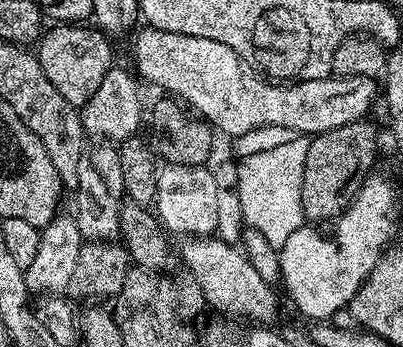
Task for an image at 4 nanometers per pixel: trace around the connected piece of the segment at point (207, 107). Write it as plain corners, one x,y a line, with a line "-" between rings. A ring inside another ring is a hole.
149,24
143,27
143,30
134,38
135,67
133,66
133,69
137,77
147,78
152,85
163,86
168,93
183,98
194,109
191,111
209,123
219,135
237,136
257,126
292,128
295,135
323,134
349,122
363,121
369,115
372,104
380,98
379,83
368,76
352,76
351,78
331,76
320,80
291,81
289,85
279,84
255,72
239,54
232,48
228,48
228,44
220,44
220,40
204,40
200,36
164,32

